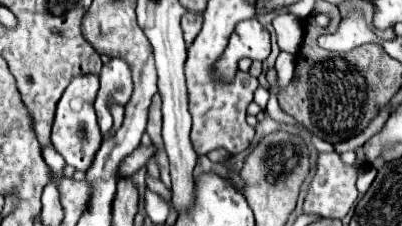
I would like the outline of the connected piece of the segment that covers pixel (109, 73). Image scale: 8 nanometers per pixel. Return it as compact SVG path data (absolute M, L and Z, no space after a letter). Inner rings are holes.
M111 57L107 63L103 63L99 79L101 89L95 99L95 113L101 133L107 133L113 125L110 104L127 104L133 92L133 81L129 65L119 57Z

